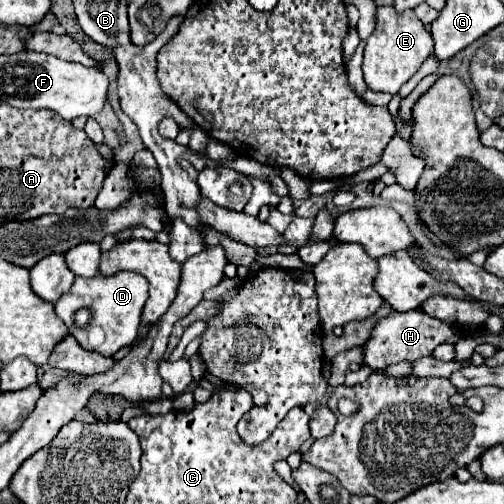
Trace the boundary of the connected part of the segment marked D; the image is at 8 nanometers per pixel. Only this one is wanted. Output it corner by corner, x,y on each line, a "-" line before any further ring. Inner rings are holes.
120,271
110,277
104,277
104,275
96,275
90,279
76,277
68,295
62,295
54,303
54,307
58,317
66,323
70,333
78,339
78,343
84,349
96,351
100,355
114,355
118,349
136,341
140,315
142,315
146,299
148,299
148,281
144,279
144,275
134,271
-
82,307
92,311
92,319
84,327
76,327
74,315

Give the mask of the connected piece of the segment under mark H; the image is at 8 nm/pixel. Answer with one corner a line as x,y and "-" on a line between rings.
408,311
408,313
392,313
388,319
376,323
370,341
364,345
364,363
370,369
384,369
388,365
400,361
416,361
420,357
428,357
438,345
442,343
456,343
460,333
456,327
448,327
448,323
440,319
430,319
422,311

